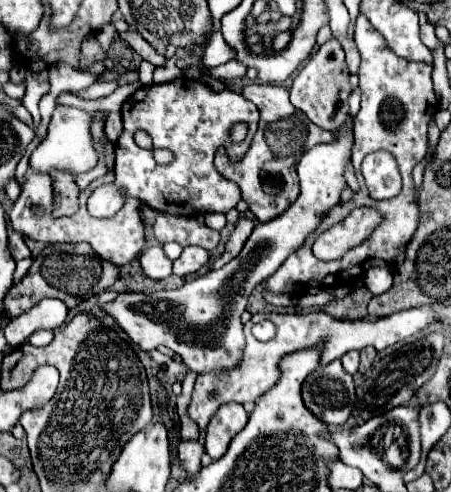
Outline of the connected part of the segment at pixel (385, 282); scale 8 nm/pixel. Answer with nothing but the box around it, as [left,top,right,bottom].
[365,267,393,295]

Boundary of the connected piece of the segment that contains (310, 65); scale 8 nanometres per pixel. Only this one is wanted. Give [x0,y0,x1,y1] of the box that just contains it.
[291,37,351,131]

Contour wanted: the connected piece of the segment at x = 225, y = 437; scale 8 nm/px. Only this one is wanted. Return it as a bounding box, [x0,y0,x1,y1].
[205,403,247,459]

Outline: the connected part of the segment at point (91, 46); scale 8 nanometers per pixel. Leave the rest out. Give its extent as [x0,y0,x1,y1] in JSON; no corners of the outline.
[81,37,113,69]

